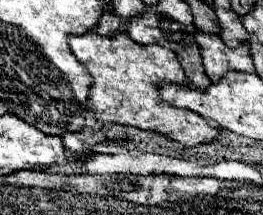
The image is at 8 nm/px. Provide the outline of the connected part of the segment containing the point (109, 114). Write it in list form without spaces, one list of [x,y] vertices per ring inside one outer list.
[[[89,31],[89,35],[73,35],[69,39],[69,45],[75,57],[93,75],[89,105],[95,117],[105,127],[117,123],[117,125],[155,131],[171,141],[181,143],[183,147],[195,147],[219,139],[219,127],[215,127],[213,123],[209,123],[199,115],[193,115],[193,111],[175,109],[161,99],[159,87],[163,83],[189,85],[189,79],[185,77],[177,61],[177,55],[173,55],[173,51],[161,45],[141,47],[127,33],[101,37],[95,31]]]

